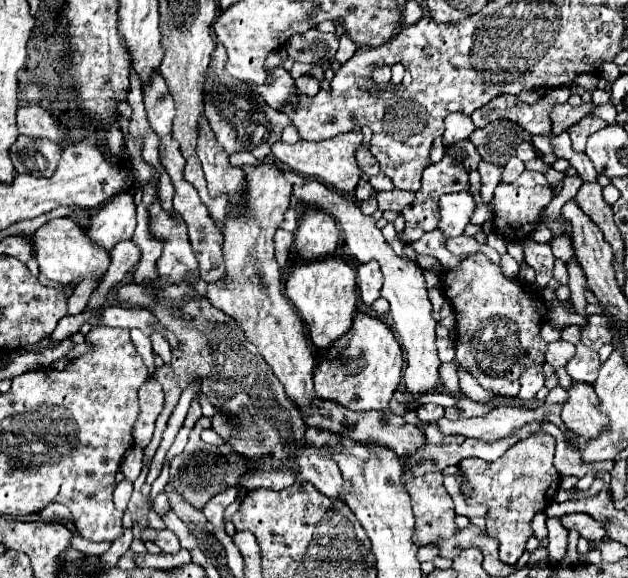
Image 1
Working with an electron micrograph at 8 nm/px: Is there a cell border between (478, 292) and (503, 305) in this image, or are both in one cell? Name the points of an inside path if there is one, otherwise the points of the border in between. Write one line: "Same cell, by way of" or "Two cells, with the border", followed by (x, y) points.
Same cell, by way of (492, 294)

